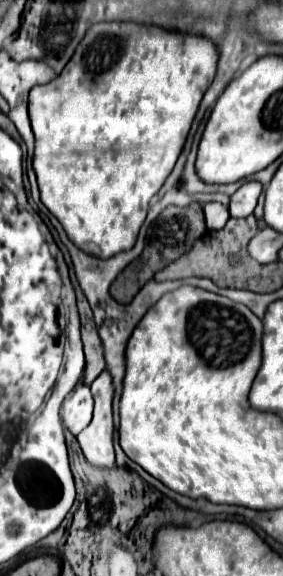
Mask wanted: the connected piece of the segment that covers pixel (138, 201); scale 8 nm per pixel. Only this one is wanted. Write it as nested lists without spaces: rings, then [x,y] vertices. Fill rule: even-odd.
[[[104,21],[104,23],[94,23],[84,39],[78,43],[72,59],[68,65],[62,69],[62,73],[52,79],[46,85],[36,85],[32,93],[28,95],[28,115],[32,123],[32,133],[34,133],[34,171],[38,177],[38,187],[40,187],[40,197],[42,203],[48,207],[48,211],[62,223],[64,231],[68,233],[70,241],[84,249],[86,253],[94,253],[100,259],[108,259],[120,251],[126,251],[134,245],[136,235],[140,231],[142,221],[146,219],[148,203],[150,199],[160,191],[164,185],[166,177],[170,175],[184,143],[190,131],[190,125],[194,121],[194,115],[198,111],[198,105],[202,101],[202,95],[210,87],[214,75],[216,75],[216,65],[218,65],[218,49],[216,45],[202,35],[190,35],[190,33],[180,33],[180,31],[166,31],[156,25],[138,25],[130,21]]]

